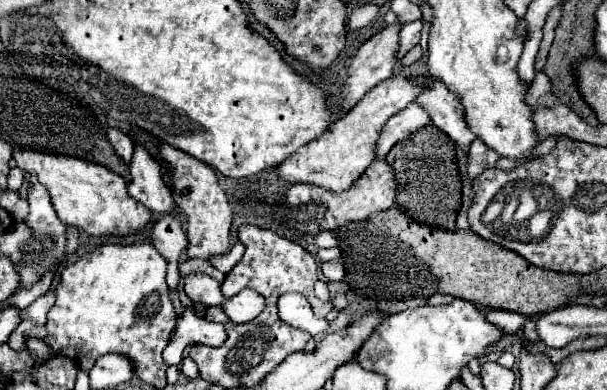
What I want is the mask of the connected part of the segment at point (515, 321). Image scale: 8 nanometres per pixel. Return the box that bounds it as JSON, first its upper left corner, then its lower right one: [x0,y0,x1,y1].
[485,310,540,343]

